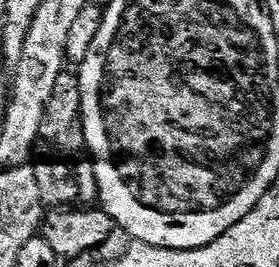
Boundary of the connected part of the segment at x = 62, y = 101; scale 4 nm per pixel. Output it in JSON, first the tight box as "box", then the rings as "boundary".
{"box":[34,70,98,209],"boundary":[[[66,70],[54,85],[50,102],[46,102],[46,114],[42,118],[38,141],[38,159],[34,164],[38,178],[38,194],[49,209],[92,206],[98,200],[95,171],[84,172],[84,156],[86,160],[88,143],[84,137],[84,125],[81,123],[81,106],[79,75],[75,71]]]}

